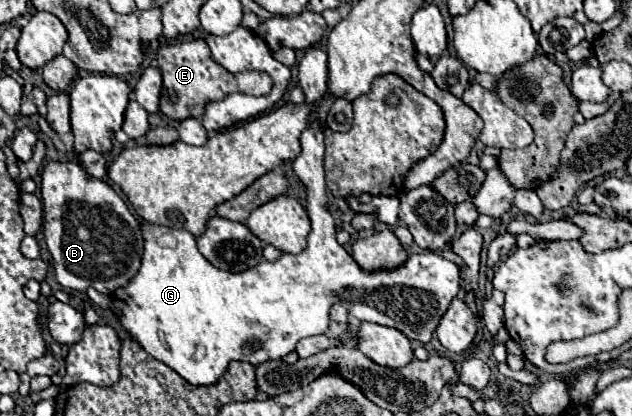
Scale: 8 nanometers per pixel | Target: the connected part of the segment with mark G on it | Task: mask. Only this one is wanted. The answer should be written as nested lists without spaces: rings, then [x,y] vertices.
[[[320,48],[306,50],[304,58],[298,64],[300,88],[306,96],[306,104],[312,108],[308,126],[300,136],[302,152],[294,160],[294,172],[306,186],[308,194],[308,218],[312,222],[312,232],[308,238],[308,248],[300,254],[282,254],[276,262],[262,260],[258,266],[244,272],[228,272],[212,266],[196,248],[196,238],[188,230],[172,230],[166,226],[154,226],[144,222],[144,254],[142,266],[138,274],[128,282],[128,286],[120,286],[120,290],[112,292],[112,308],[118,310],[116,318],[124,332],[132,336],[150,356],[164,362],[172,370],[176,370],[188,384],[192,386],[212,386],[220,382],[228,364],[234,360],[248,362],[252,366],[282,360],[286,354],[294,352],[296,344],[304,336],[326,334],[330,328],[328,310],[334,302],[342,302],[346,310],[358,318],[360,322],[374,322],[382,326],[398,328],[410,340],[420,340],[426,344],[438,326],[438,320],[446,312],[450,300],[460,290],[460,270],[454,262],[438,256],[438,252],[422,252],[418,256],[410,256],[406,264],[398,270],[380,270],[380,272],[364,272],[354,262],[354,258],[336,242],[336,228],[330,212],[326,210],[326,182],[324,182],[324,134],[318,118],[320,104],[328,92],[328,56]]]

